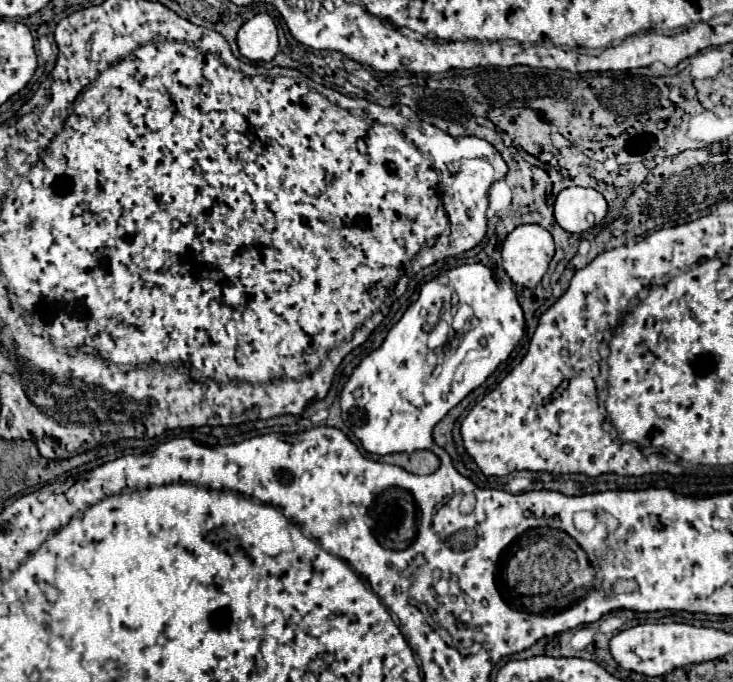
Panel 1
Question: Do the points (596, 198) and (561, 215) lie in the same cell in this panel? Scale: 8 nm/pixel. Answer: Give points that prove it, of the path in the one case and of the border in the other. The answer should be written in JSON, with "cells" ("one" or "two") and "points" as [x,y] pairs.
{"cells":"one","points":[[578,203]]}

